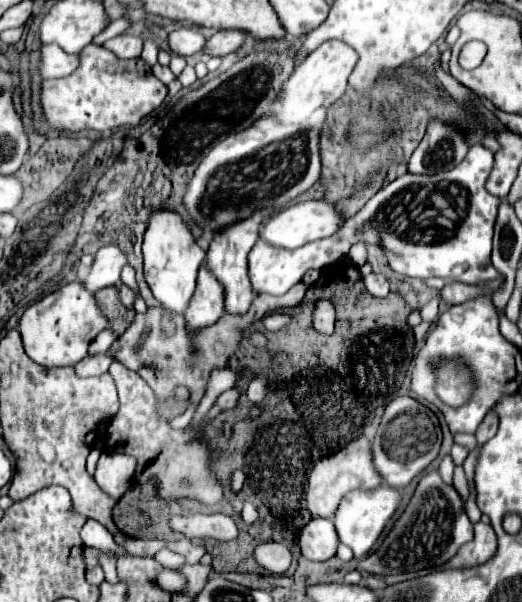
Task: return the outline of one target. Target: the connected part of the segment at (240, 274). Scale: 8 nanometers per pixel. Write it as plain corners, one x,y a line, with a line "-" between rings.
254,213
252,217
248,217
246,221
240,221
232,227
228,227
224,233
218,233
218,237
214,237
206,259
204,259
204,267
220,281
222,289
224,289
224,313
228,315
246,315
246,311
250,309
252,301
254,301
254,291
248,279
248,261
246,255
250,253
250,249
254,247
256,239
258,239
258,227
262,223
264,213

